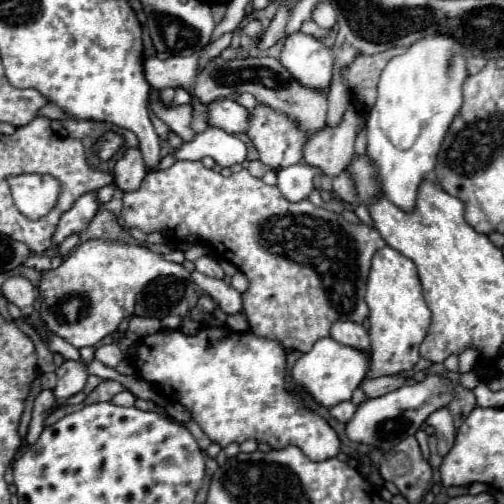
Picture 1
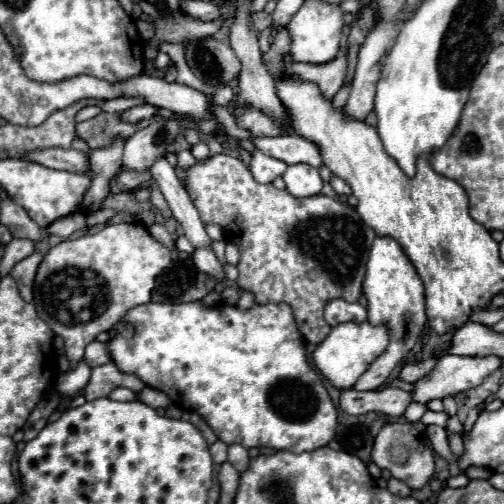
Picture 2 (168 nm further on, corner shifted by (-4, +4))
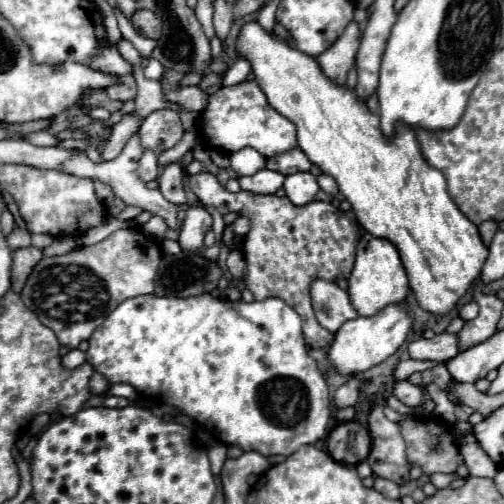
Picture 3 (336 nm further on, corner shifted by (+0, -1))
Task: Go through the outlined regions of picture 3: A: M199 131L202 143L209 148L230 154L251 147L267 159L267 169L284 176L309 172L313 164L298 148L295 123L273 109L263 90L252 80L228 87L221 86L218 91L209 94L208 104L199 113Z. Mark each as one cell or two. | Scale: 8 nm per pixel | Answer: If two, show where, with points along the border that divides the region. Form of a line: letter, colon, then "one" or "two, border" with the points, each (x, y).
A: two, border (297, 148), (288, 149), (280, 154), (271, 156), (267, 160)

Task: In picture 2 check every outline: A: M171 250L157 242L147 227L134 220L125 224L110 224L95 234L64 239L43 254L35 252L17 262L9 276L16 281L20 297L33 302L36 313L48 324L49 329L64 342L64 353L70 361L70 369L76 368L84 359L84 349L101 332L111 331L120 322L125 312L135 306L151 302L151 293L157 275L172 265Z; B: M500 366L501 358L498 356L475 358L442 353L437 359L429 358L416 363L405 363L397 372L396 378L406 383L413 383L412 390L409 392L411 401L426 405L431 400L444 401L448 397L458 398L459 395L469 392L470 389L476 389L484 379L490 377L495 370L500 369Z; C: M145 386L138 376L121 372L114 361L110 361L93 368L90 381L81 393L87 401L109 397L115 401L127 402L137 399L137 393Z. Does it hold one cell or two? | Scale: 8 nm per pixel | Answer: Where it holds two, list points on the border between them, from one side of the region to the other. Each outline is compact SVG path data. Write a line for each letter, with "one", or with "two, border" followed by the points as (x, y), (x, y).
A: two, border (44, 254), (33, 279), (33, 301)
B: two, border (435, 359), (434, 366), (429, 372), (412, 382)
C: two, border (136, 393), (127, 387), (119, 386), (109, 396)

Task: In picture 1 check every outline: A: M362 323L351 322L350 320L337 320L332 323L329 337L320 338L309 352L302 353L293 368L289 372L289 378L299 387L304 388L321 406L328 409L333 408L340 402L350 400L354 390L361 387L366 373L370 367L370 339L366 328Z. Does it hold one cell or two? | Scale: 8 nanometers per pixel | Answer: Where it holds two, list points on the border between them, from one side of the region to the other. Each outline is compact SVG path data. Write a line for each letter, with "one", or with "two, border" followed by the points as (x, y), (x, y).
A: two, border (329, 337), (331, 336), (345, 345), (358, 347), (369, 352)

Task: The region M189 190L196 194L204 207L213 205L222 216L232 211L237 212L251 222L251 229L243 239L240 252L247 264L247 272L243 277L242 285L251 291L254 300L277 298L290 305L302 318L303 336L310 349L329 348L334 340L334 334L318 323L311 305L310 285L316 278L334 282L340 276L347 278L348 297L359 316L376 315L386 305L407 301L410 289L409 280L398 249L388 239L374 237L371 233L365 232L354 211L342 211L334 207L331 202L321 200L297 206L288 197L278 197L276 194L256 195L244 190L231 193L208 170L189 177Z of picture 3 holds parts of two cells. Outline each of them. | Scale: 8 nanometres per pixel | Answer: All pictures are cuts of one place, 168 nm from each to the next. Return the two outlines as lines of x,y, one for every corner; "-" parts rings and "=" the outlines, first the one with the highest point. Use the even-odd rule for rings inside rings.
208,170
191,175
189,177
189,190
196,194
204,207
213,205
222,216
230,212
237,212
245,216
251,222
251,229
243,239
241,254
247,264
246,276
243,277
242,285
251,291
254,300
277,298
290,305
302,318
303,336
309,348
329,348
334,340
334,334
324,329
315,316
311,305
310,285
316,278
324,278
336,282
342,276
348,278
354,265
356,257
356,246
364,230
358,222
354,211
342,211
326,201
312,201
307,205
294,205
288,197
278,195
256,195
241,190
238,193
231,193
224,188
218,178
=
365,231
358,240
354,265
347,280
348,297
359,316
376,315
386,305
406,302
410,289
406,269
394,243

